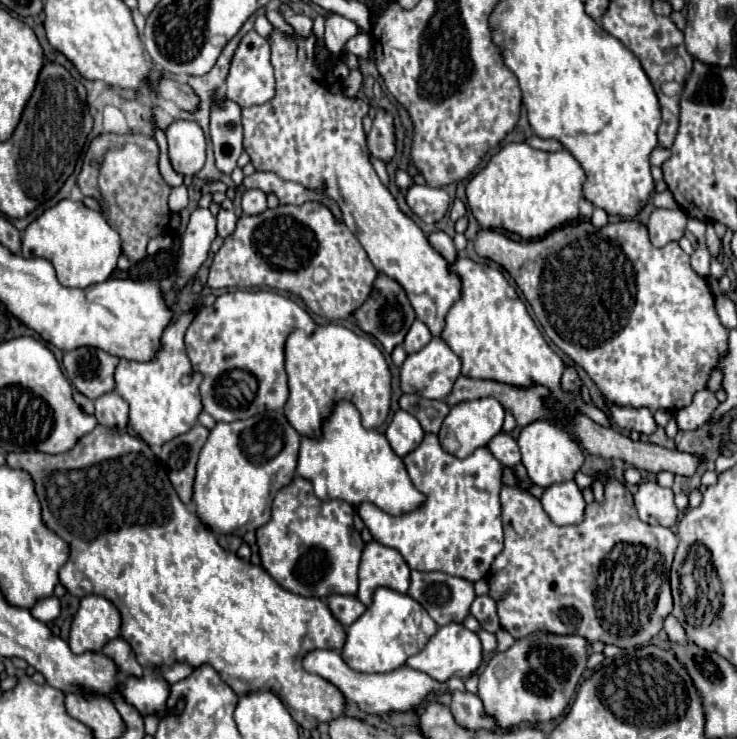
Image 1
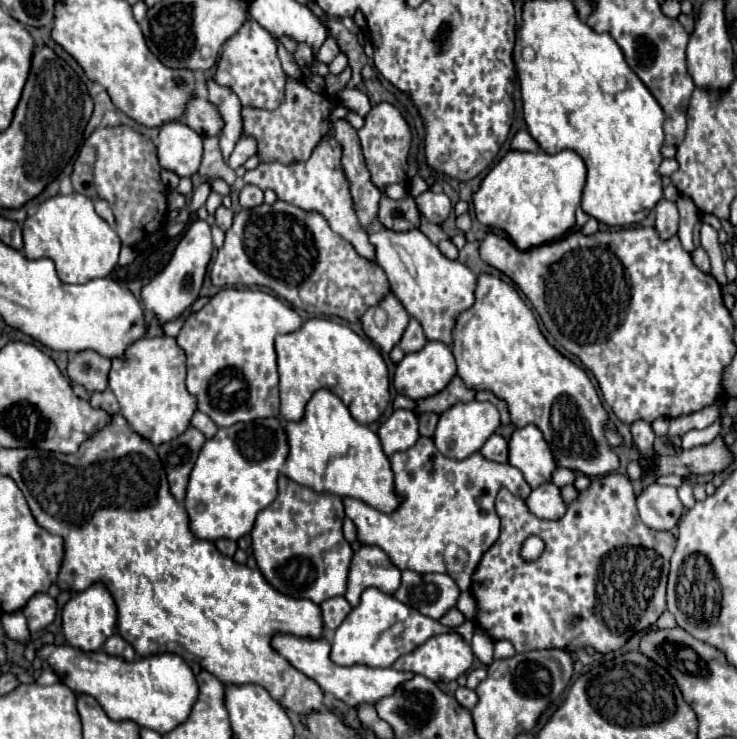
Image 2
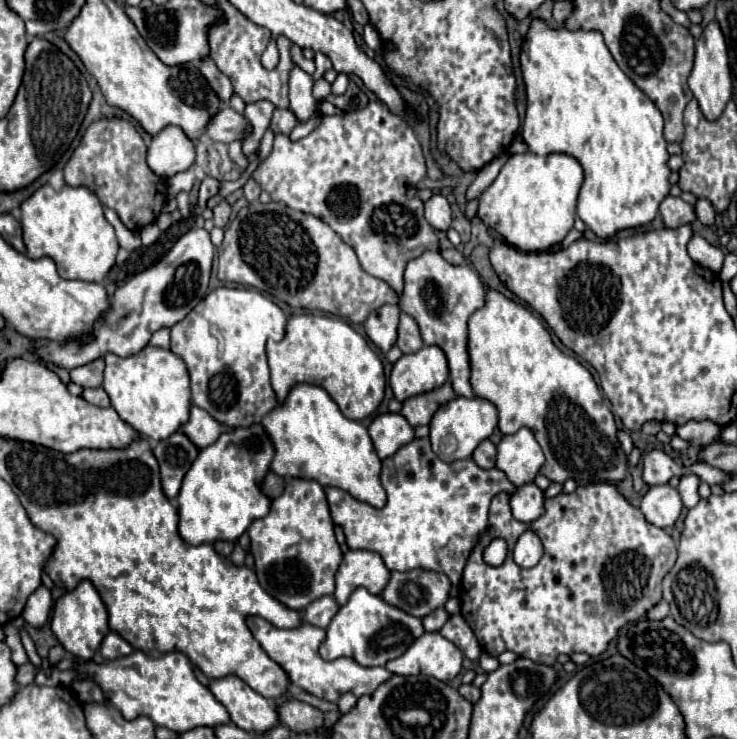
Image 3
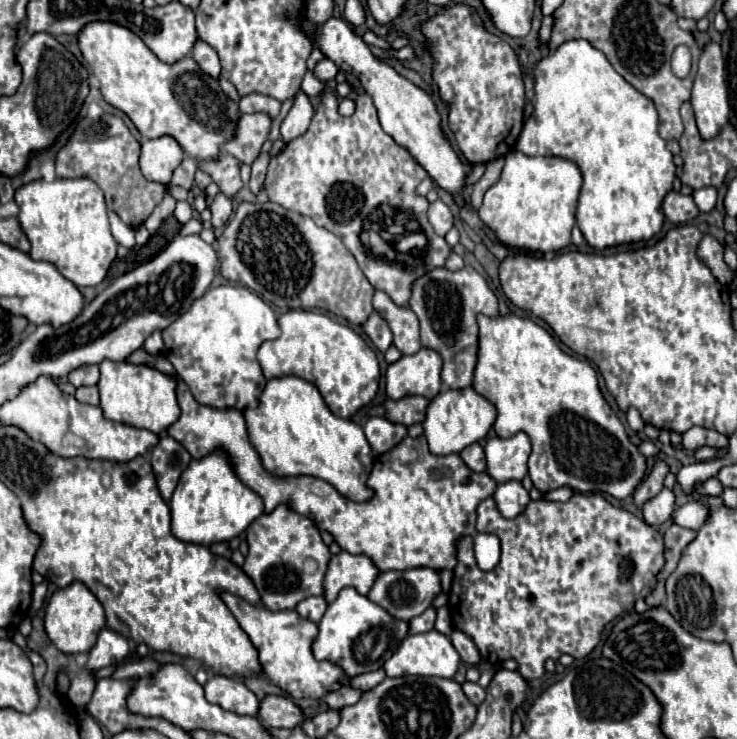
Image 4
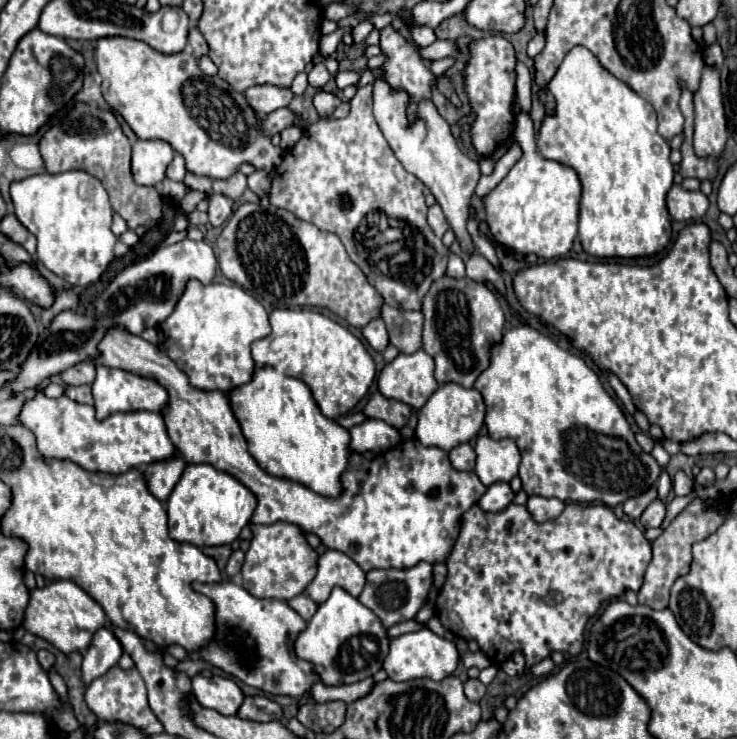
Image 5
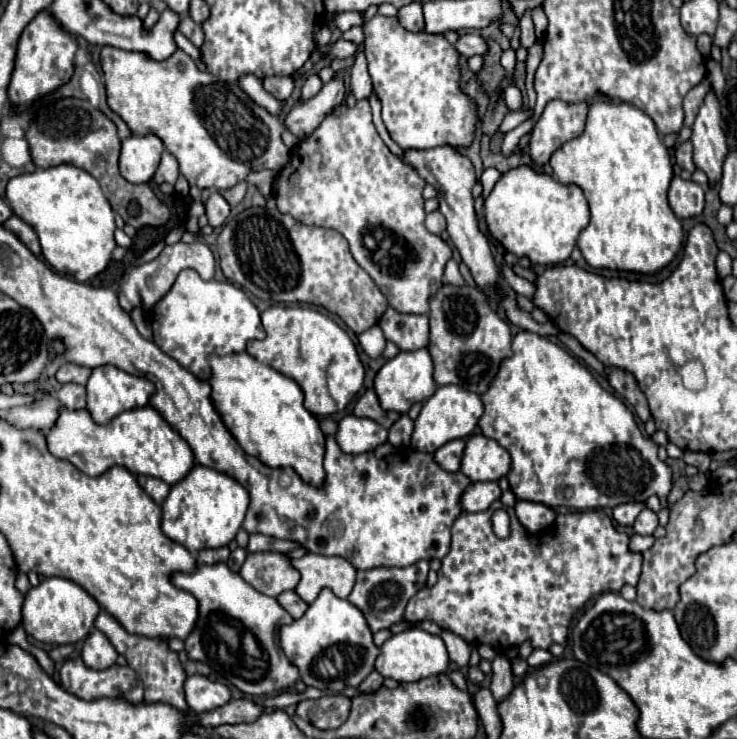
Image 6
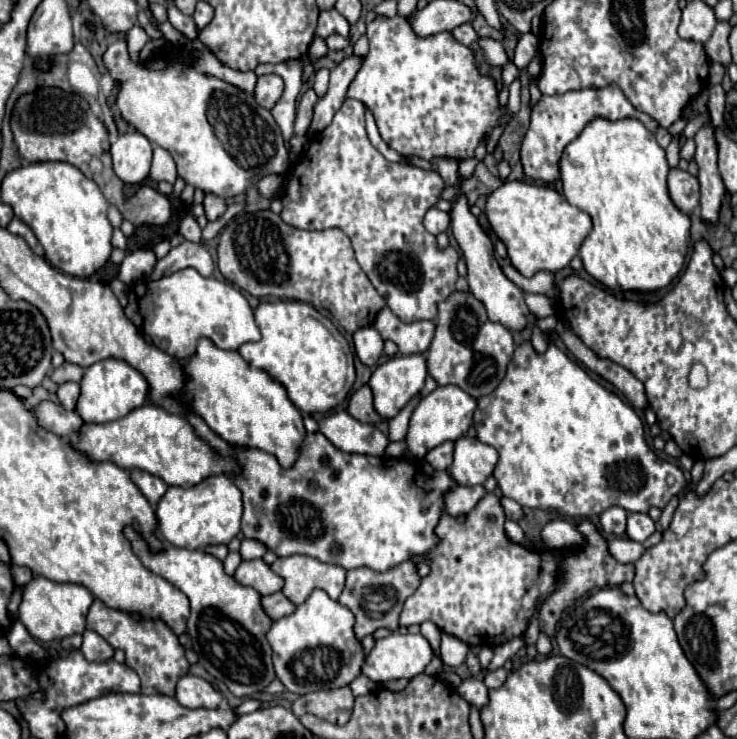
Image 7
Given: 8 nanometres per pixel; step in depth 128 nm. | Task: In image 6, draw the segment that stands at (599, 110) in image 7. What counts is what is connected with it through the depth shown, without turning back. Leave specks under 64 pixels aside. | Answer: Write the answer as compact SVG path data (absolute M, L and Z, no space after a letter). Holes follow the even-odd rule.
M552 100L546 104L540 120L536 122L534 134L530 134L530 156L536 166L546 164L556 148L582 132L586 110L586 102L564 104L562 100Z

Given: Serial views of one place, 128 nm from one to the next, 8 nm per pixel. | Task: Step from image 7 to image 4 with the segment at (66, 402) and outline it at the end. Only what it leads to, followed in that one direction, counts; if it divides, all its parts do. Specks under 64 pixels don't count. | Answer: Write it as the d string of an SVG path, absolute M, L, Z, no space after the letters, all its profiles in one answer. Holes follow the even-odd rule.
M84 386L84 388L78 388L78 390L76 390L76 400L84 402L84 404L98 406L98 404L100 404L98 388L96 388L96 386Z

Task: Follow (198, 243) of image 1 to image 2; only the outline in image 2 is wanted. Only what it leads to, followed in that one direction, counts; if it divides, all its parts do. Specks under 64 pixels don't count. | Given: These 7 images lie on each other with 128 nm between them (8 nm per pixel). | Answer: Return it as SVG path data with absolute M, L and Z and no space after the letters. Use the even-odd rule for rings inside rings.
M194 220L186 234L182 236L180 244L176 246L168 266L164 272L160 272L150 284L142 288L142 304L148 314L156 314L160 322L170 322L176 320L184 310L192 306L192 302L198 298L198 292L204 282L204 274L208 268L208 262L212 258L212 234L210 234L210 224L206 220Z

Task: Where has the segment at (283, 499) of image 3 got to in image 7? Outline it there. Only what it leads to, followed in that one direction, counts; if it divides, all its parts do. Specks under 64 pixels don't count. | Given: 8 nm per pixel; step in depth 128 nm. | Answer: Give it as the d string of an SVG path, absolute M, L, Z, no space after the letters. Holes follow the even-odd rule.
M262 558L260 560L248 560L238 566L234 572L234 578L244 584L256 588L262 596L274 594L284 588L284 578L278 576L270 564L266 564Z

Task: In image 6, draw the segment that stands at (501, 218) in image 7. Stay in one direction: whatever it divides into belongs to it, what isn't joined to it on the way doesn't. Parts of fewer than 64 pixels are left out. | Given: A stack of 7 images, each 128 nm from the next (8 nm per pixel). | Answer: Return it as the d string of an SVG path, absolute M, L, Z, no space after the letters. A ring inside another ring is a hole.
M518 166L502 174L484 202L490 234L512 254L528 256L532 264L560 264L570 258L580 230L588 224L590 212L582 190L576 184L562 184L534 166Z

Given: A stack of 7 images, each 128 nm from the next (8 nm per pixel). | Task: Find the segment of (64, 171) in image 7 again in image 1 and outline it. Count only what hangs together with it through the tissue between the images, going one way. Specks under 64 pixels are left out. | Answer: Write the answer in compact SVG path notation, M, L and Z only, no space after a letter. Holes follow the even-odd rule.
M66 198L28 224L22 234L20 254L24 258L46 258L54 266L60 284L68 288L88 288L110 278L122 252L120 244L118 232L110 228L100 212Z

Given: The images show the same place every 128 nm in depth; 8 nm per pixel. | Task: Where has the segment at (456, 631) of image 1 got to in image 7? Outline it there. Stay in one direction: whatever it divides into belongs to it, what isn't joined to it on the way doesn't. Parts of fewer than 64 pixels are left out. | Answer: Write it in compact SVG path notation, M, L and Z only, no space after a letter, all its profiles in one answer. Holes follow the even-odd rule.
M394 632L386 638L376 640L374 650L364 662L362 674L374 682L388 682L424 672L434 658L430 642L422 634L400 634Z

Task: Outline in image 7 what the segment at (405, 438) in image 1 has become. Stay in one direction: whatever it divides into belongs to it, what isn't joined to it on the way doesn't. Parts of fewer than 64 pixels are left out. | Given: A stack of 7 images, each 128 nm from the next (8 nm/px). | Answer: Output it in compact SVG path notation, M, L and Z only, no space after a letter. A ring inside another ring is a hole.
M336 412L320 420L320 432L342 452L382 456L388 438L372 424L362 424L348 412Z

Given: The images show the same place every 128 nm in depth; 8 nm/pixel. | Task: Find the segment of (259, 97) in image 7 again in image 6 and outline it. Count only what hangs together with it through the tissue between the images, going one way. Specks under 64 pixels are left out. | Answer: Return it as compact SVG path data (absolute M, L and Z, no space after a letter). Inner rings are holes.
M274 76L264 80L264 90L270 92L276 100L286 102L294 90L294 80L290 76Z

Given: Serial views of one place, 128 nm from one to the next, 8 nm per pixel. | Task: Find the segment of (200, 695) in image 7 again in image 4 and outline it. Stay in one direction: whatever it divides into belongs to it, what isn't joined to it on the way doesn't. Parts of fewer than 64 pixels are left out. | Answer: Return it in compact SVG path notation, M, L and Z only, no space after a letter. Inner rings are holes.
M212 676L206 684L206 700L212 704L220 704L224 710L230 710L240 716L258 718L260 700L252 690L246 688L244 682L238 682L228 676Z

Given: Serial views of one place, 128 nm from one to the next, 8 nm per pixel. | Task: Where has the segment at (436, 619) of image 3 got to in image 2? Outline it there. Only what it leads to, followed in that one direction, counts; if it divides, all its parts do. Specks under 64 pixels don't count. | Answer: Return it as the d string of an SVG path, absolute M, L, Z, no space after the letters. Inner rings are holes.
M452 608L452 612L448 612L448 616L442 616L440 618L440 622L444 626L448 626L448 628L458 628L458 626L462 626L466 622L466 618L464 618L464 614L460 610Z

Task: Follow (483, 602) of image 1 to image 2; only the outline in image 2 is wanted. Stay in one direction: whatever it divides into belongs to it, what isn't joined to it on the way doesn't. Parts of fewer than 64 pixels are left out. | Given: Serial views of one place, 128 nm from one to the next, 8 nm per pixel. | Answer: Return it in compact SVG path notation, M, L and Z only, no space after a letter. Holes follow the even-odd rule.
M462 592L460 594L460 600L458 600L458 606L456 606L468 620L476 620L478 616L478 602L474 600L474 596L470 592Z

